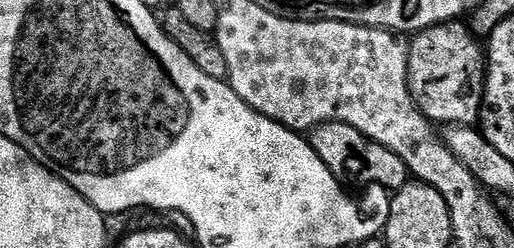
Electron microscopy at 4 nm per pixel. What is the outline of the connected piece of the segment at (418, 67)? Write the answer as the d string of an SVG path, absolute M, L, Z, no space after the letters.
M457 19L421 29L411 40L408 45L408 90L424 116L433 123L444 121L471 126L479 122L486 53L476 34L463 20Z

